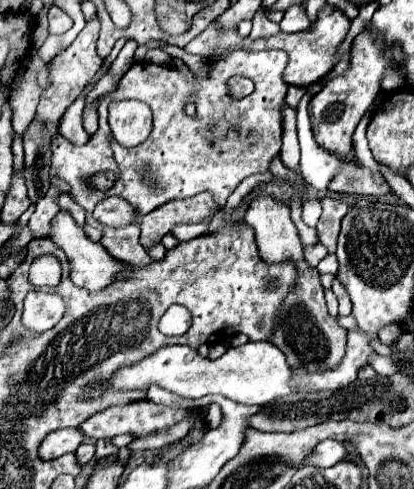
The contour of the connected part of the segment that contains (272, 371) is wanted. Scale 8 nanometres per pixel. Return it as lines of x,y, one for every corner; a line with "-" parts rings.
249,341
241,347
227,349
227,353
223,353
215,361
201,357
195,349
187,345
167,345
155,351
151,357
145,357
143,361
131,367
119,369
109,379
109,385
113,389
139,389
139,387
149,387
157,383
177,395
191,397
191,399
199,399
209,393
221,393
235,403
265,405
293,391
289,387
291,377
293,373
283,353
275,345
271,345
269,341
259,341
259,343

